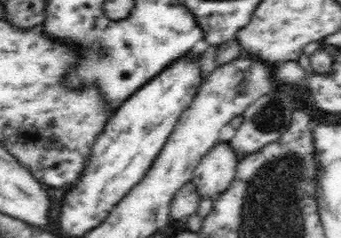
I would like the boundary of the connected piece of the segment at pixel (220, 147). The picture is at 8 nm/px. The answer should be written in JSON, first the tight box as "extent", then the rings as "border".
{"extent":[194,142,238,200],"border":[[[229,142],[216,143],[194,170],[194,186],[201,198],[214,200],[225,193],[234,180],[238,157]]]}

